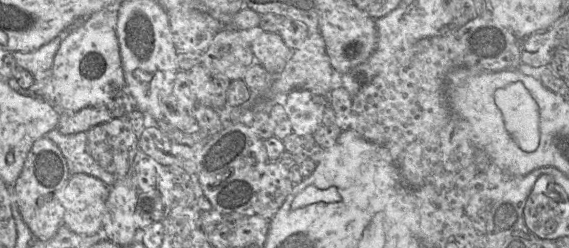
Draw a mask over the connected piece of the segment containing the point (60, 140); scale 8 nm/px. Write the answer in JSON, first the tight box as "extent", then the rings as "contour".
{"extent":[46,128,117,187],"contour":[[[56,128],[48,132],[46,137],[60,149],[70,176],[87,174],[101,180],[108,187],[115,184],[117,178],[101,168],[88,152],[86,132],[63,135]]]}

